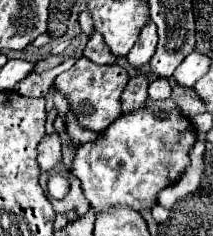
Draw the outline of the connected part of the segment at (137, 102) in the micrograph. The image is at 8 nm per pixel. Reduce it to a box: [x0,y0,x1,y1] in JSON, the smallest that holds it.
[122,75,148,115]

